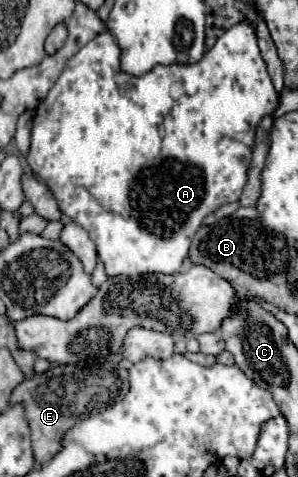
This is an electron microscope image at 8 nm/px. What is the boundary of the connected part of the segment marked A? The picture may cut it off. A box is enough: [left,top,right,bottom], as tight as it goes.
[27,22,277,278]

